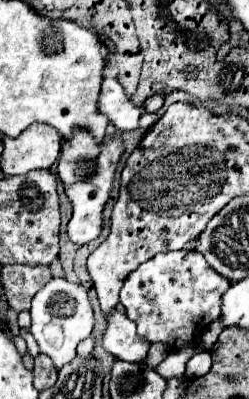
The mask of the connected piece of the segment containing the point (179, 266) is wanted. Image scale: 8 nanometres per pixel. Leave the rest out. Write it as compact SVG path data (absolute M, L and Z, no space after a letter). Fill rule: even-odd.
M195 250L161 252L143 262L121 290L121 304L129 320L137 324L137 334L151 344L163 342L175 350L197 340L207 326L221 316L221 296L231 282L217 274L203 254Z

